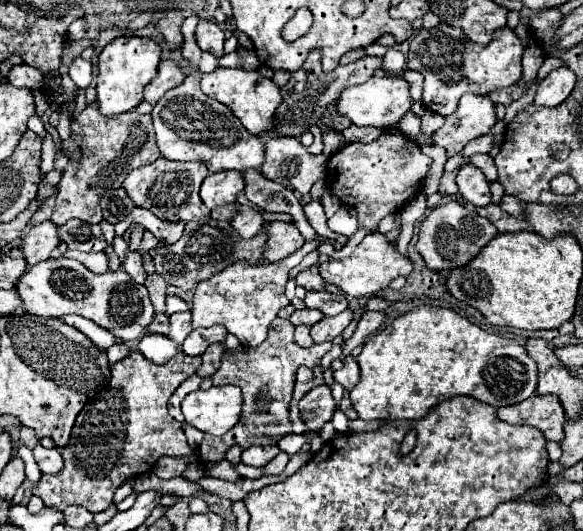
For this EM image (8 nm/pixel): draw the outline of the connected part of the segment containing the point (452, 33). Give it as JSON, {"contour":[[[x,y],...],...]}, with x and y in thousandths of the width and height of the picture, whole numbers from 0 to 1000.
{"contour":[[[755,43],[741,55],[724,55],[707,70],[696,130],[717,134],[727,145],[724,194],[731,198],[731,205],[765,220],[782,209],[789,183],[803,171],[837,179],[847,168],[889,156],[895,149],[895,100],[895,77],[871,51],[858,51],[847,62],[844,81],[827,89],[820,81],[810,81],[792,62],[792,55],[772,51],[768,43]]]}

